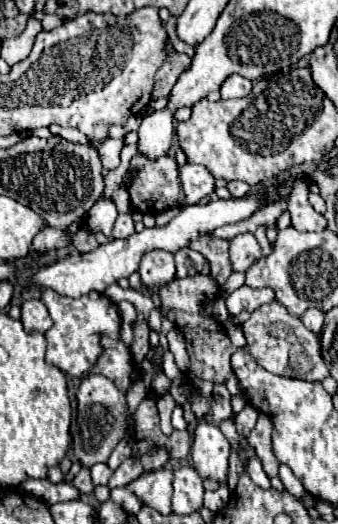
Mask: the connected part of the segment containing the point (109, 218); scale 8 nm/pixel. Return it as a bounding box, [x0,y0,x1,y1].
[82,197,118,239]

